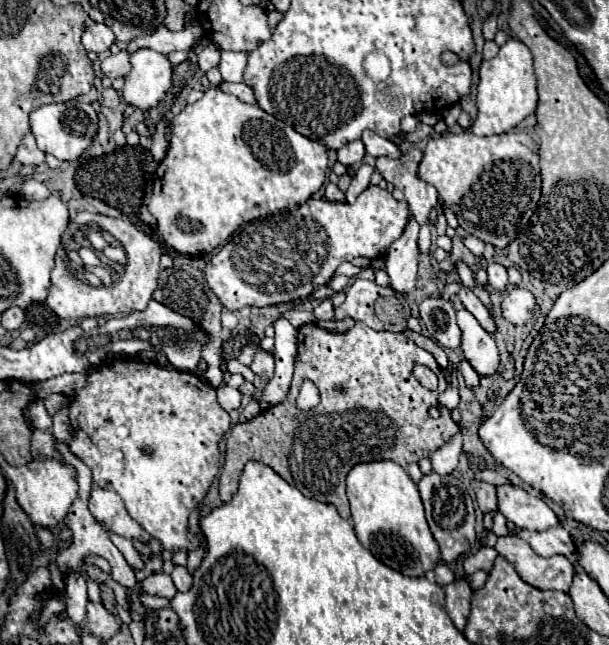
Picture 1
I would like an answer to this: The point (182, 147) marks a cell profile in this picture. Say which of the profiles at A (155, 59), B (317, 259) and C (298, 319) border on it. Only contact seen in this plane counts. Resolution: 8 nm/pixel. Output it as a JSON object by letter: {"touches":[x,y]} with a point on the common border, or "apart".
{"A":"apart","B":{"touches":[259,219]},"C":"apart"}

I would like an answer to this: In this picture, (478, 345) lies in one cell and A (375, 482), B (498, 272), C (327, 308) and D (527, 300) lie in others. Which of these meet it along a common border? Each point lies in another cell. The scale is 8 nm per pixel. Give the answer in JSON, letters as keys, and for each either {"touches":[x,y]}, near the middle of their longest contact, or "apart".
{"A":"apart","B":"apart","C":"apart","D":"apart"}

